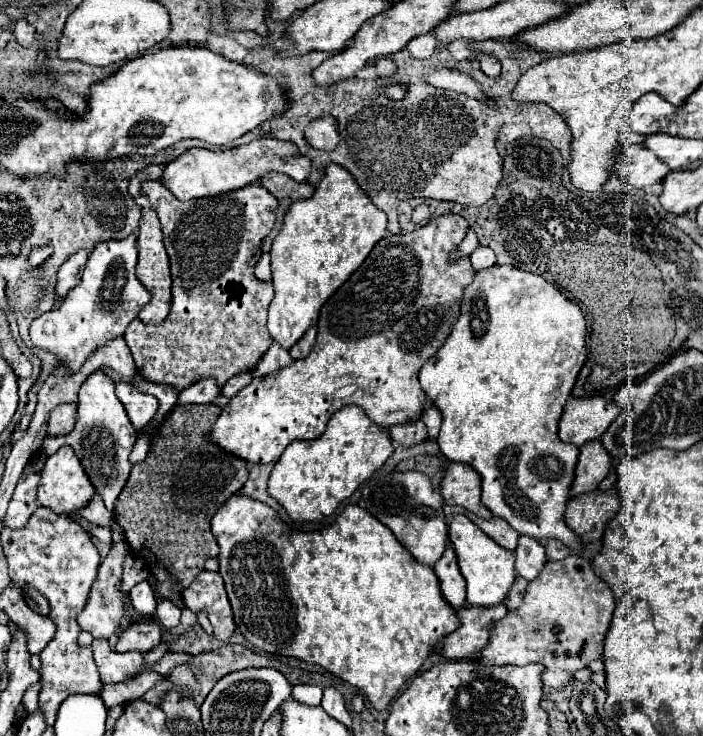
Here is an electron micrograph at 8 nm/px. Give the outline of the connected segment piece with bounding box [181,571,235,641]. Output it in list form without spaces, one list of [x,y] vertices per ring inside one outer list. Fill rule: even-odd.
[[[201,571],[181,595],[187,609],[191,609],[193,613],[199,611],[207,613],[217,639],[227,641],[233,635],[235,631],[233,613],[219,573]]]

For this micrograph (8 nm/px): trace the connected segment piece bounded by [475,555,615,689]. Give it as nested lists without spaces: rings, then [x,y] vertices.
[[[573,555],[573,557],[565,557],[565,559],[561,559],[561,561],[547,561],[547,563],[545,563],[545,569],[539,573],[539,577],[533,579],[533,581],[529,581],[527,591],[525,591],[525,597],[523,597],[523,603],[521,603],[515,611],[509,611],[501,621],[497,621],[497,625],[493,625],[491,635],[489,635],[489,643],[485,645],[483,653],[479,653],[475,659],[481,661],[483,665],[525,665],[525,663],[541,663],[541,665],[545,667],[543,673],[541,673],[543,685],[553,687],[553,689],[559,689],[561,685],[567,685],[567,683],[573,681],[573,673],[575,673],[577,669],[587,667],[589,661],[593,661],[593,659],[601,659],[603,639],[605,639],[605,633],[607,633],[607,629],[609,629],[609,621],[611,621],[611,617],[613,617],[613,609],[615,609],[615,599],[613,599],[611,589],[605,585],[605,581],[601,581],[601,579],[593,573],[593,569],[591,569],[591,565],[589,565],[589,561],[587,561],[585,557],[575,557],[575,555]]]

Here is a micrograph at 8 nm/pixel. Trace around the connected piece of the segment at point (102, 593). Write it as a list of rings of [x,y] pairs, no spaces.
[[[119,541],[111,553],[105,557],[105,561],[99,565],[99,577],[95,579],[93,583],[93,589],[89,591],[89,597],[87,597],[87,603],[85,607],[81,609],[81,613],[77,615],[77,621],[79,621],[79,627],[83,631],[89,631],[93,637],[111,637],[119,627],[121,627],[121,617],[123,617],[123,611],[129,613],[131,621],[137,619],[137,613],[135,609],[131,607],[131,599],[125,597],[117,587],[121,583],[121,563],[123,563],[123,557],[129,553],[129,545],[125,541]]]

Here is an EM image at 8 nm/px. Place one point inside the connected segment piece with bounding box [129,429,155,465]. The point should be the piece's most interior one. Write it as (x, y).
(139, 453)

